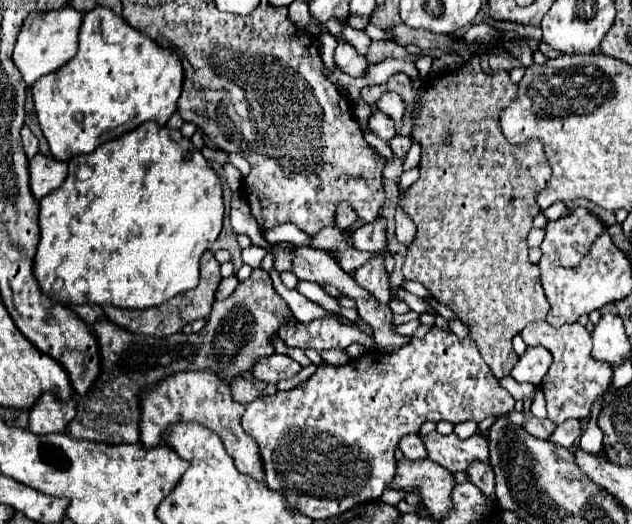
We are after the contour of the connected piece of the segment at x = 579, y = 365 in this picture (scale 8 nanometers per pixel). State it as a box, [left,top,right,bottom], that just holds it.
[521,320,611,424]

